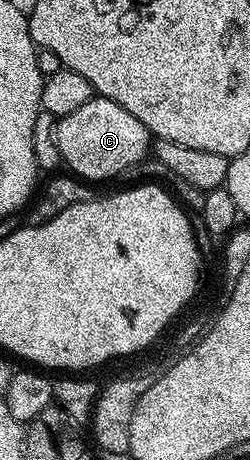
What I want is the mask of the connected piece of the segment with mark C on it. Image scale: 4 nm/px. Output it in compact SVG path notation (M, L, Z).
M99 95L83 102L79 110L60 117L55 124L55 138L62 165L72 175L86 182L120 177L125 170L146 159L151 152L151 137L143 122L139 122L135 114L127 114L123 106Z

